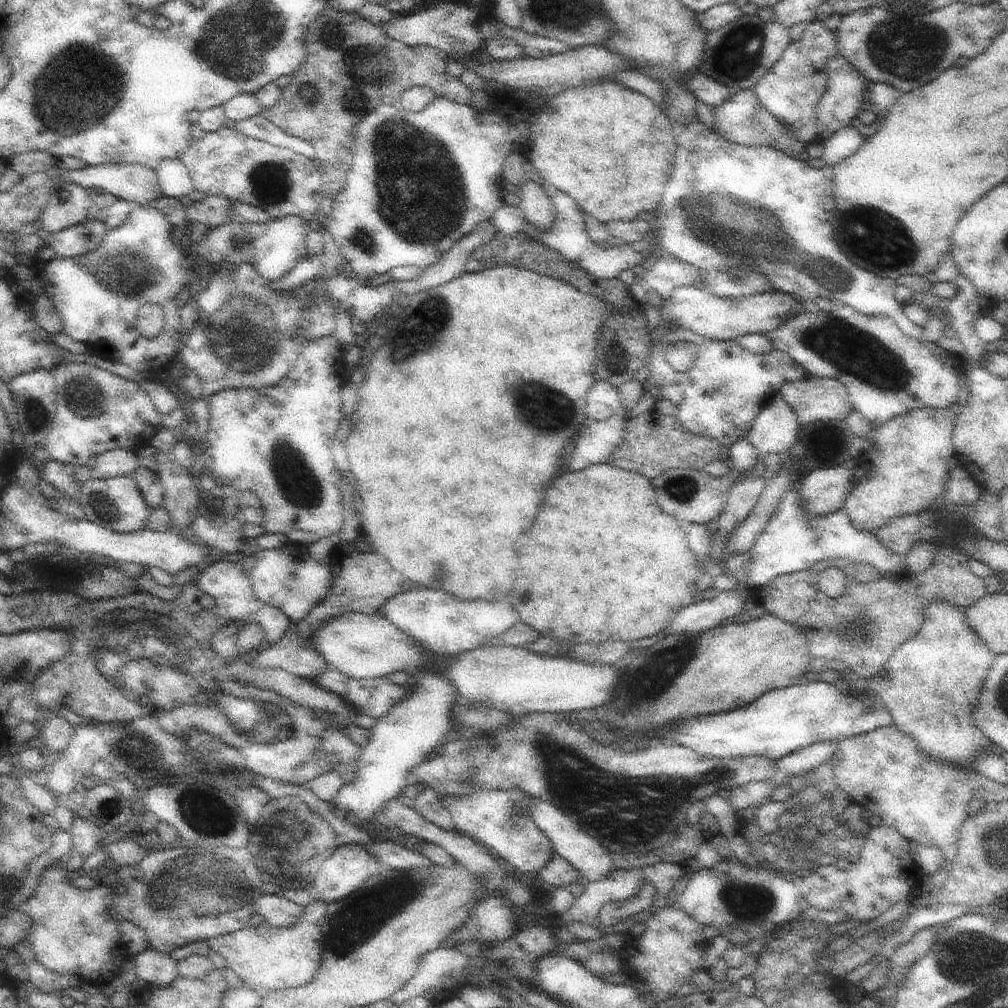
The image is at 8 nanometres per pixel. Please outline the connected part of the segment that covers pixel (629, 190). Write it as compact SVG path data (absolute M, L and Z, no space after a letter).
M614 80L568 87L549 103L536 108L529 122L531 152L528 159L544 181L570 195L584 212L600 222L629 221L640 218L642 212L654 213L674 170L679 130L672 130L670 118L652 102L645 94Z

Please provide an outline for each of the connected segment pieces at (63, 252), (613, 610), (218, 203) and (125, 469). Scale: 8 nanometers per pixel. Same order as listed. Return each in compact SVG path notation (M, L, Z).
M87 218L80 224L57 233L50 233L47 243L58 256L74 258L94 252L106 234L108 230L105 222Z
M596 463L582 472L566 472L550 484L546 498L542 502L542 508L538 512L538 518L534 526L528 530L528 536L532 544L524 546L524 554L518 554L520 570L516 574L514 590L510 592L510 604L516 609L520 620L537 630L541 636L554 636L560 640L570 640L571 643L578 642L604 642L604 640L624 640L634 642L640 638L648 638L662 633L670 626L672 619L687 606L694 604L694 597L698 593L697 582L703 566L700 565L696 555L690 550L687 534L678 525L679 520L666 514L656 500L653 482L634 471L616 468L612 463Z
M206 195L186 209L190 223L201 222L212 230L224 224L231 213L231 200L224 195Z
M114 449L93 458L91 476L106 480L117 476L132 475L139 467L139 458L131 450Z

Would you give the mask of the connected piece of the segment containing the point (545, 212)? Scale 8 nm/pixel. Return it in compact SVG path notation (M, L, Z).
M524 181L520 200L512 201L522 207L529 222L541 231L551 229L557 217L553 200L542 185L534 181Z

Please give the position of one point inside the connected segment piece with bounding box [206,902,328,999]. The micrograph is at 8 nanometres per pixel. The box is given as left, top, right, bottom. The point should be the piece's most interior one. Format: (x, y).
(268, 958)

